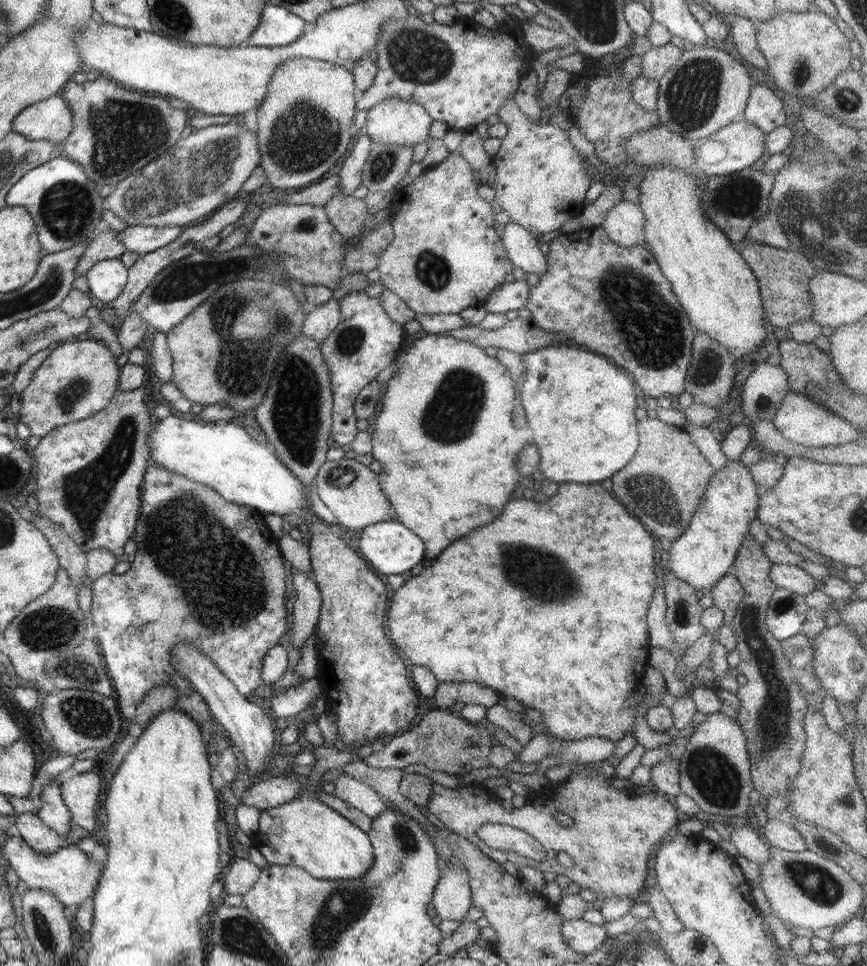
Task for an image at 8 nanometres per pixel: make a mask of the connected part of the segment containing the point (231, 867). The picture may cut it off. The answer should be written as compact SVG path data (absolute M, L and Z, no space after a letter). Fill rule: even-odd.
M232 857L226 870L221 873L223 893L244 895L257 880L259 871L249 860Z

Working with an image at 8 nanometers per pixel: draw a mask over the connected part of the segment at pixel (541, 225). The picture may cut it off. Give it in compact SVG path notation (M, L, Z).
M513 95L503 100L498 118L507 125L507 134L500 142L499 151L491 156L495 166L495 192L493 201L498 211L505 212L511 223L522 226L529 234L547 234L560 228L563 223L581 214L586 205L585 191L589 188L589 176L583 170L583 156L571 146L567 132L557 127L557 122L533 122L529 120L513 101Z

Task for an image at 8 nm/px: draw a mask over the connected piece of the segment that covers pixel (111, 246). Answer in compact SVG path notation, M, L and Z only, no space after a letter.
M100 227L99 233L89 241L89 245L85 246L81 257L77 259L77 265L75 265L75 278L84 275L90 266L93 266L99 261L105 259L118 258L125 251L123 243L115 237L114 231L108 227Z

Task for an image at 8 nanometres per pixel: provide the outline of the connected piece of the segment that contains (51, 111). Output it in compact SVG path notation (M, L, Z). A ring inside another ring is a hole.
M49 96L27 106L17 114L12 124L12 132L28 139L48 140L60 147L73 127L73 114L66 101L57 96Z

